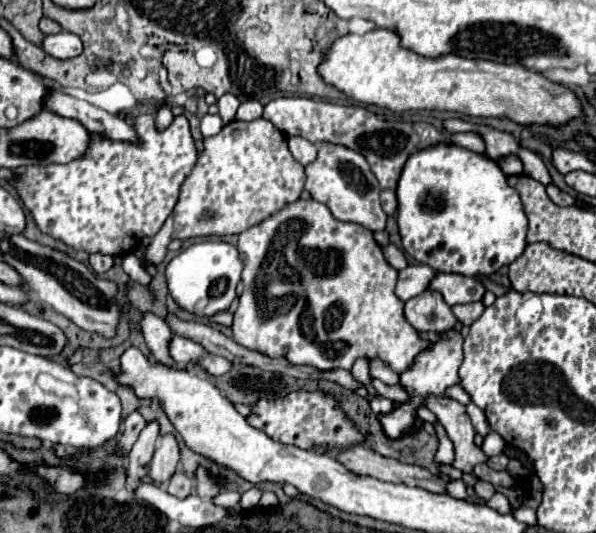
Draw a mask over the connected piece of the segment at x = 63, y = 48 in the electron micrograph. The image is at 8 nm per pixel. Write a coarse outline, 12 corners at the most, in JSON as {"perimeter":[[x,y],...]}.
{"perimeter":[[59,32],[43,40],[43,50],[59,60],[83,52],[77,34]]}

